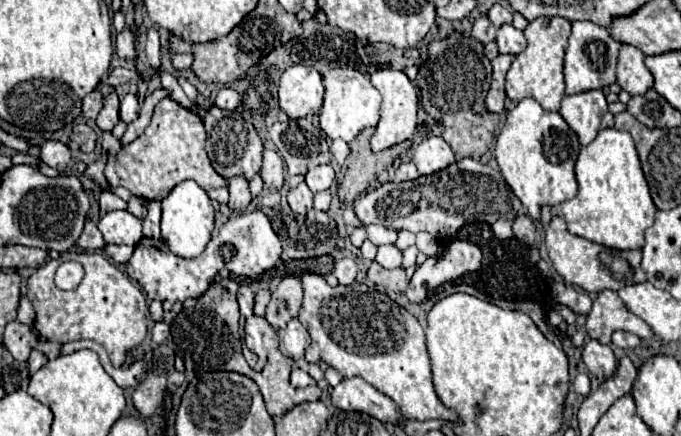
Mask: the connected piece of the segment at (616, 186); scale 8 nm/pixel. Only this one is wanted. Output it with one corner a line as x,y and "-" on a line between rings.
602,129
596,139
582,147
576,159
578,195
562,203
568,231
612,249
638,249
644,245
644,231
654,223
656,207
642,173
640,159
630,133

